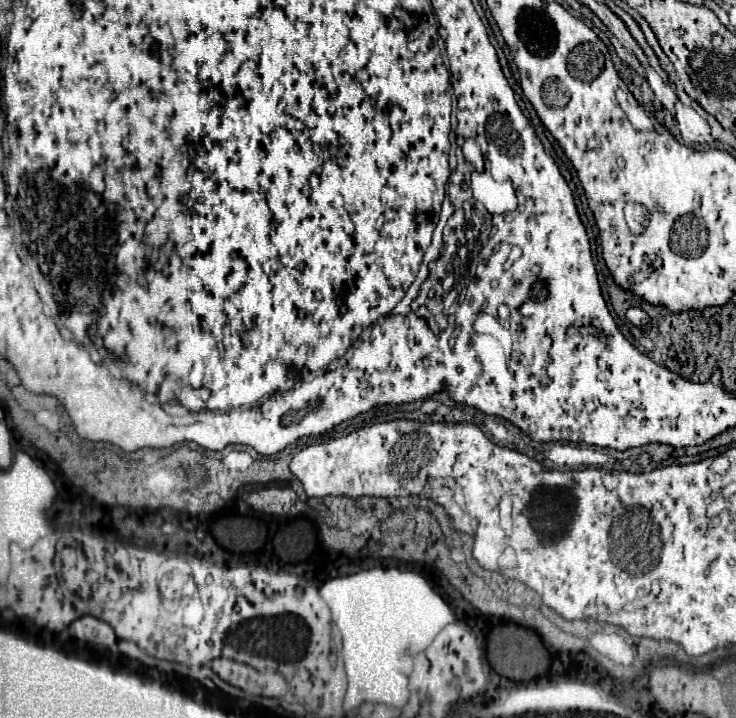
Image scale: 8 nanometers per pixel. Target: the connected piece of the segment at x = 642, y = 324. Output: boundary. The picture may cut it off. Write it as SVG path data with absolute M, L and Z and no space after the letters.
M629 308L629 310L627 310L627 320L629 320L631 324L639 326L639 328L649 328L649 324L651 324L649 316L647 316L641 308Z

